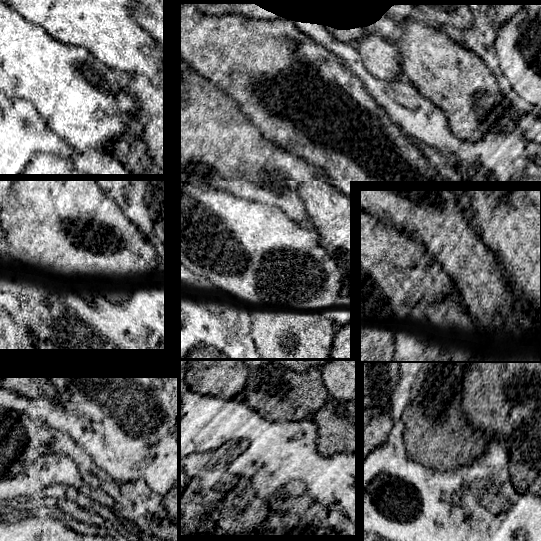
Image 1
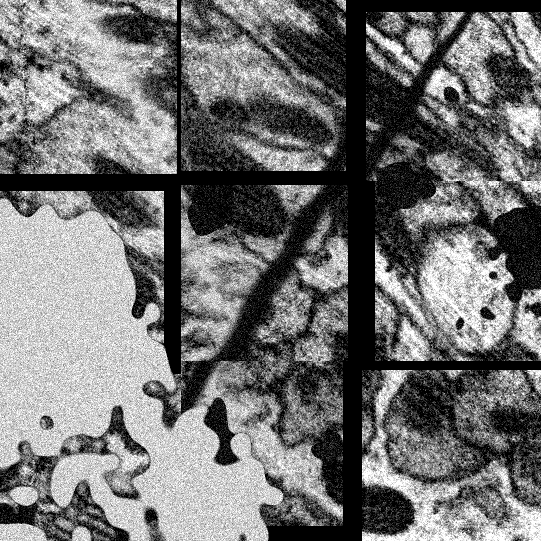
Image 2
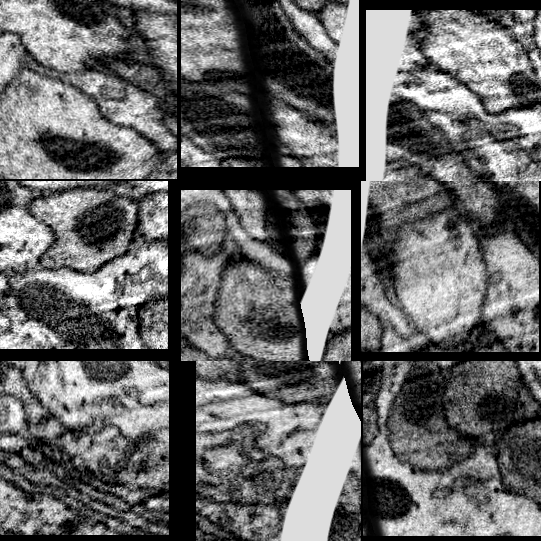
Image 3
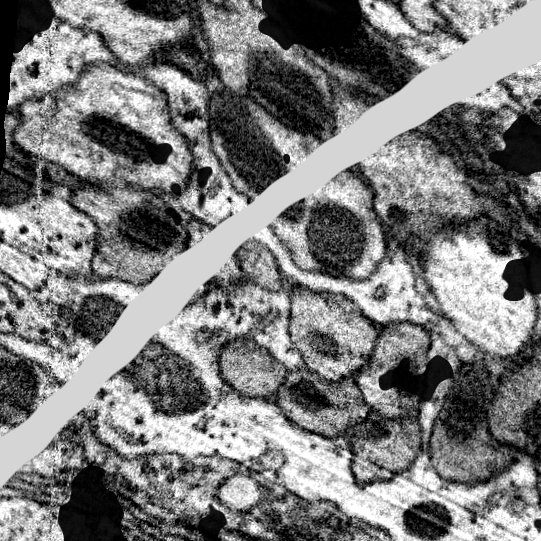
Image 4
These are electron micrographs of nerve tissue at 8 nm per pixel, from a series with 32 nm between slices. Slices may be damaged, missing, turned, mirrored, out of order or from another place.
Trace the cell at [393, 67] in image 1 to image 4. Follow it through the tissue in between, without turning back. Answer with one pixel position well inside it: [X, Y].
[416, 2]

